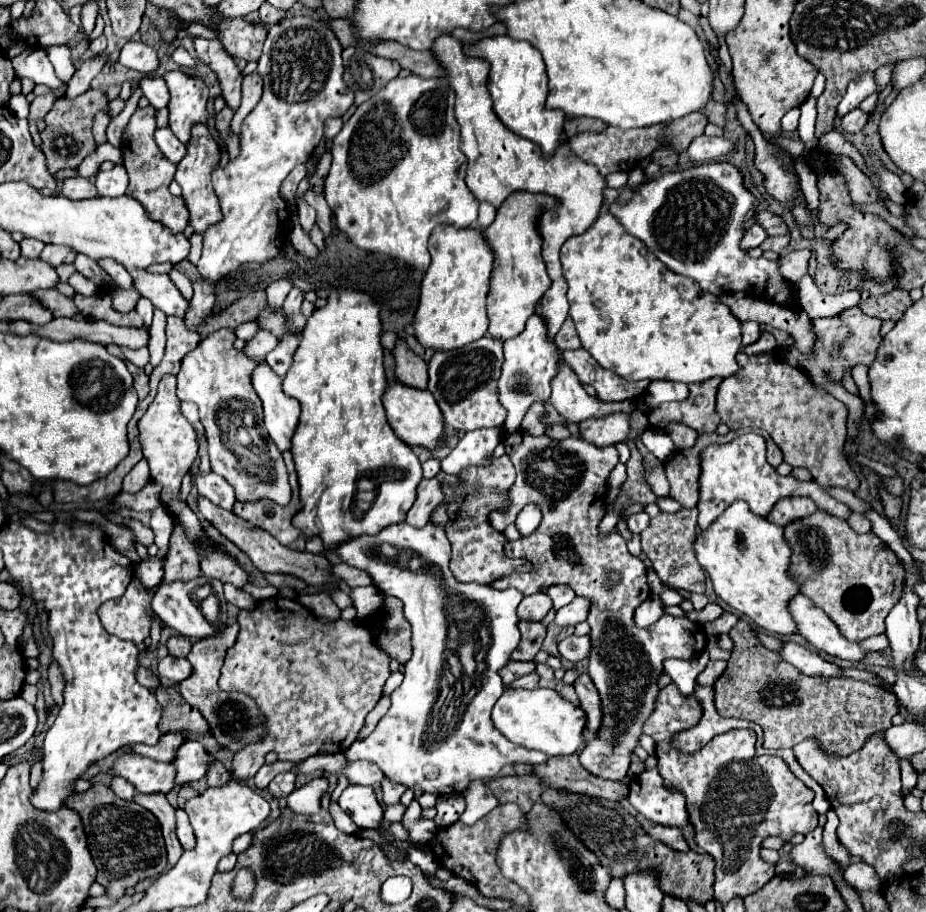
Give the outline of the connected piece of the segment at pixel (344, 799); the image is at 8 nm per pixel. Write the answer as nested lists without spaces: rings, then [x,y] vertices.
[[[350,784],[342,792],[338,804],[342,806],[344,812],[350,814],[350,818],[354,820],[354,824],[358,828],[362,828],[362,830],[378,830],[380,828],[384,808],[376,800],[372,786]]]

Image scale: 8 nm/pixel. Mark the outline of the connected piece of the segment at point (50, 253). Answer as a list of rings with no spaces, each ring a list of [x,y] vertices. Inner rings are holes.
[[[46,246],[40,254],[42,260],[48,260],[54,266],[60,264],[72,264],[76,260],[76,252],[74,248],[64,248],[64,246]]]

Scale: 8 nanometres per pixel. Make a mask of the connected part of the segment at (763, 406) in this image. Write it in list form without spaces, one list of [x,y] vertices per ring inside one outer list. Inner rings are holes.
[[[774,350],[768,356],[736,354],[738,372],[724,378],[718,386],[716,412],[730,430],[738,428],[762,428],[784,454],[784,462],[790,466],[806,468],[814,482],[828,488],[846,488],[856,492],[860,480],[842,456],[846,442],[846,418],[848,408],[826,390],[814,386],[810,376],[802,370],[788,366],[780,360],[780,352]]]

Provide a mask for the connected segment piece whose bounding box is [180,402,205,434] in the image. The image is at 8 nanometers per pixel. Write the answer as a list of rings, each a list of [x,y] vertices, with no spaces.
[[[182,402],[180,404],[182,406],[182,414],[188,418],[188,422],[194,426],[194,430],[198,432],[198,434],[202,434],[204,431],[204,427],[200,424],[200,416],[198,416],[198,406],[196,404],[192,404],[192,402]]]

